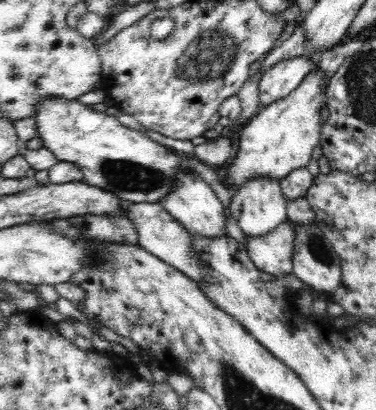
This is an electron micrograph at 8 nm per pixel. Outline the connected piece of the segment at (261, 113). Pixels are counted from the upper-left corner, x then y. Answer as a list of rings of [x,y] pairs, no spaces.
[[[315,68],[299,82],[297,89],[262,107],[241,129],[239,149],[229,171],[227,181],[232,181],[233,193],[246,179],[255,176],[285,177],[292,169],[306,166],[311,161],[313,149],[319,145],[323,119],[321,111],[328,105],[327,74]]]

